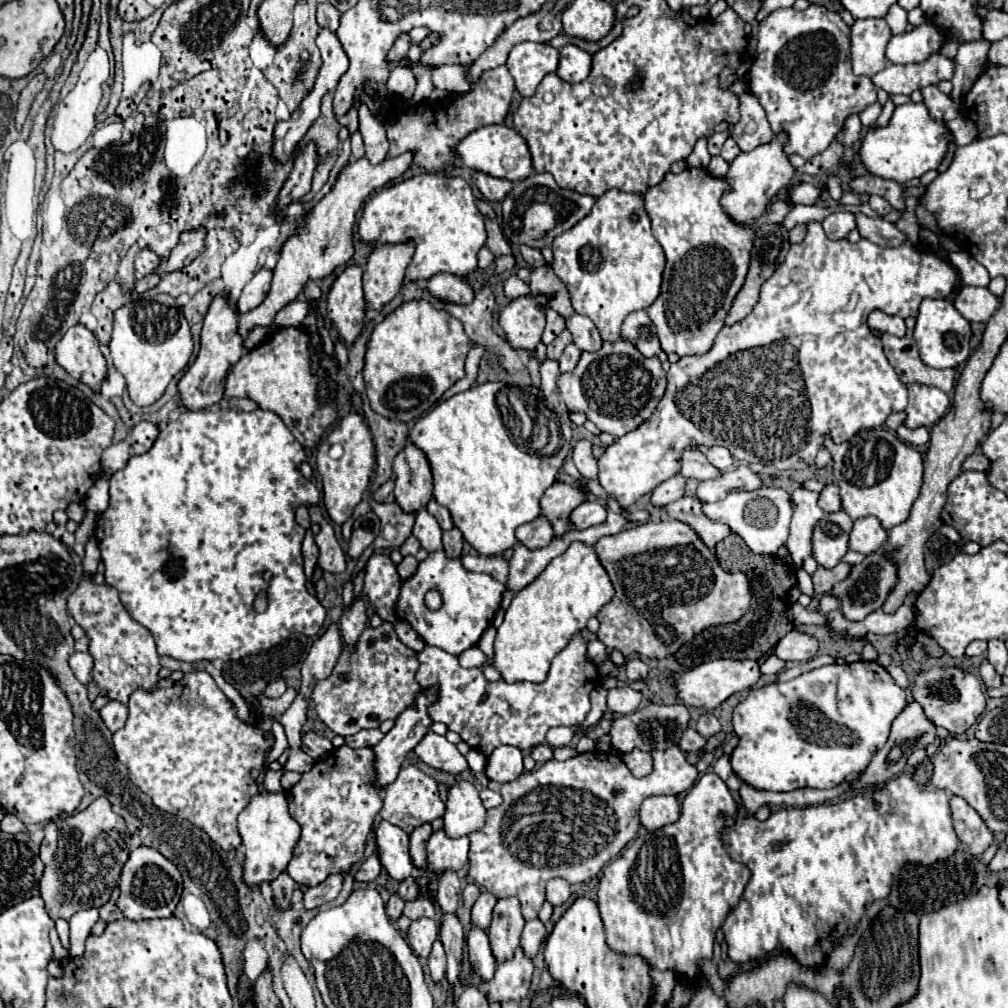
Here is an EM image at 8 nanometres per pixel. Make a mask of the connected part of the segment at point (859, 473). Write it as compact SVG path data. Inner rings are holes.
M874 427L854 435L846 443L834 443L834 447L828 449L834 459L834 477L840 487L842 509L854 521L874 515L880 519L884 529L890 531L894 525L908 519L912 503L920 495L924 477L924 459L914 447L902 443L894 431Z

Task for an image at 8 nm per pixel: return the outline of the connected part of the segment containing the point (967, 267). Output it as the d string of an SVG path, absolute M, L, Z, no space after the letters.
M965 251L949 252L948 258L951 265L957 269L964 285L987 287L990 282L988 271Z

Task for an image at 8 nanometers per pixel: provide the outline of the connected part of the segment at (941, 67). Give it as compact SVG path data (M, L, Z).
M934 53L922 65L886 65L880 73L872 75L872 83L890 95L910 95L916 89L936 85L944 79L952 79L954 61Z

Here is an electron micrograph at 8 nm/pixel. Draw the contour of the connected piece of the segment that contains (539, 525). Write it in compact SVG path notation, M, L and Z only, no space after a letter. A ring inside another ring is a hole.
M540 515L536 521L520 525L520 529L516 529L516 537L528 549L540 549L550 545L550 541L554 539L554 529L550 527L550 521Z

